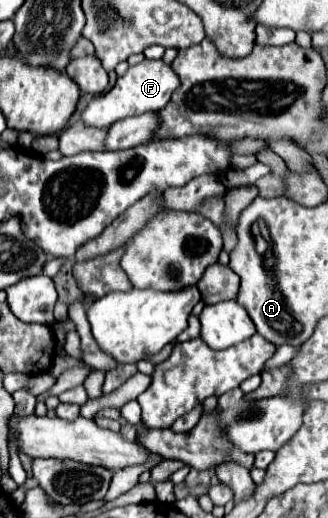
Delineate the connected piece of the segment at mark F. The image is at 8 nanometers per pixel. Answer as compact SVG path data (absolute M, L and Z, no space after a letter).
M143 60L135 66L129 66L129 70L117 78L117 84L101 96L95 96L87 108L83 110L83 122L95 128L107 128L117 120L123 120L127 116L137 116L143 112L151 112L151 110L161 110L167 106L167 102L171 100L171 94L181 86L179 76L171 70L169 64L165 64L163 60Z

